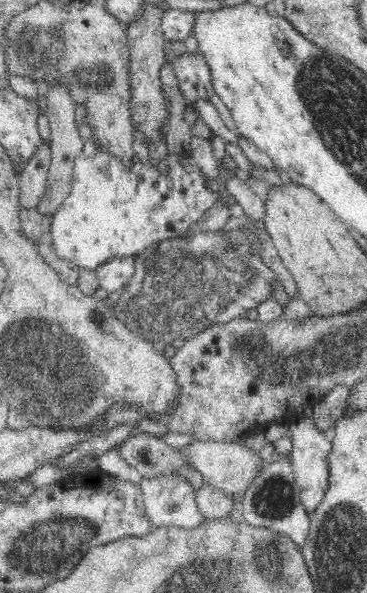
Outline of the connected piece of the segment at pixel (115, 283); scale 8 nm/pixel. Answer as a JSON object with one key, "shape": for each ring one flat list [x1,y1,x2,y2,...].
{"shape":[[121,256,97,267,99,287,109,293,130,285,134,272,135,256]]}

